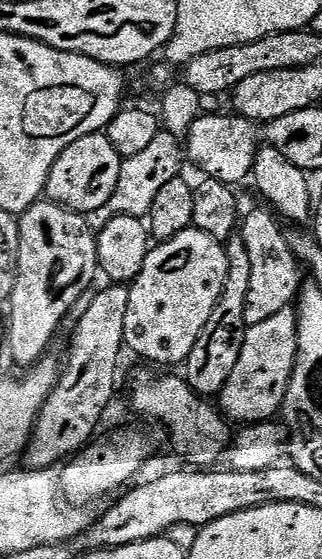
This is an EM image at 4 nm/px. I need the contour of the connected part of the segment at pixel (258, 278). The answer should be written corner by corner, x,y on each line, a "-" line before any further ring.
267,208
264,209
254,210
242,221
244,246
250,257
250,291
246,295
245,326
263,323
270,319
270,315
278,315
278,311
289,308
302,288
300,265
280,230
281,222

